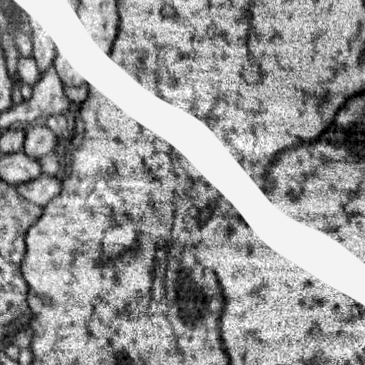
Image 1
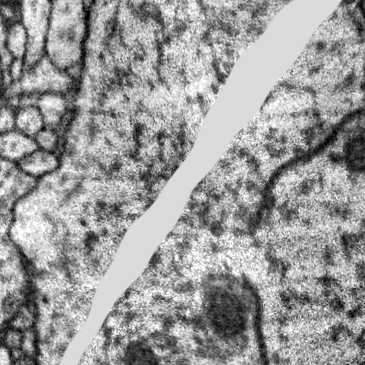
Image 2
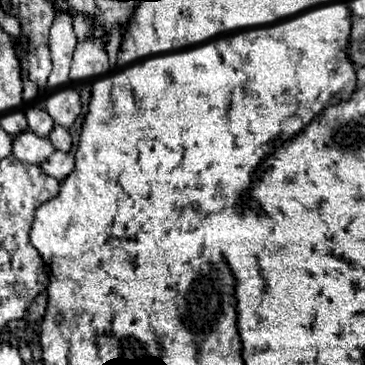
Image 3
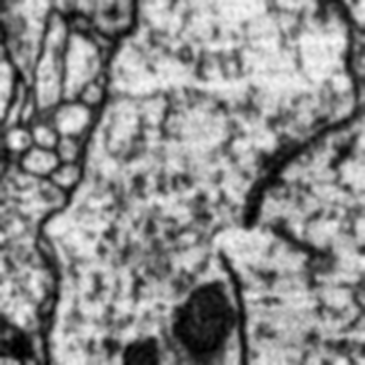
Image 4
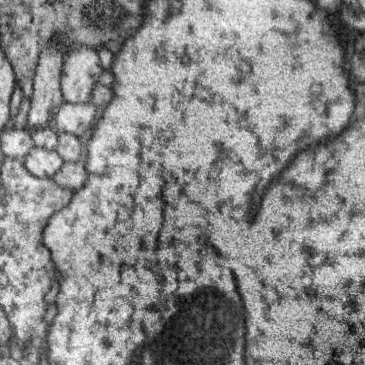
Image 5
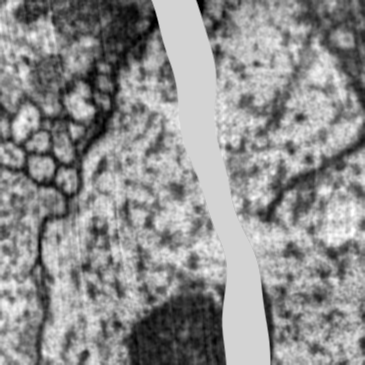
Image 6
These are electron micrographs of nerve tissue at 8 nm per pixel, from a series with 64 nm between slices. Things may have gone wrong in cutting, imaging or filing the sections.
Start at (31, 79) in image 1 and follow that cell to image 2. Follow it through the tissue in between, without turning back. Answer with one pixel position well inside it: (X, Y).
(17, 35)

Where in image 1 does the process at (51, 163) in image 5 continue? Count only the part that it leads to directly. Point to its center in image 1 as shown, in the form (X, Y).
(18, 169)

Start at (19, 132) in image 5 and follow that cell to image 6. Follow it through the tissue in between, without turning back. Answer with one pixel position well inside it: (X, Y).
(7, 155)

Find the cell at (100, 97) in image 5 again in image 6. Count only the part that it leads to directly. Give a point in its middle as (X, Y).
(105, 102)

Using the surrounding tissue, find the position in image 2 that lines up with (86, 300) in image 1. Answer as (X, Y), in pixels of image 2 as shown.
(84, 281)

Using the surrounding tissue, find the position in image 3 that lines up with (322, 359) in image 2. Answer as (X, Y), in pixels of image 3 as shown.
(302, 342)

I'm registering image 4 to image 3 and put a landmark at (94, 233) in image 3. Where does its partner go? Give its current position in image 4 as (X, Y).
(97, 241)

